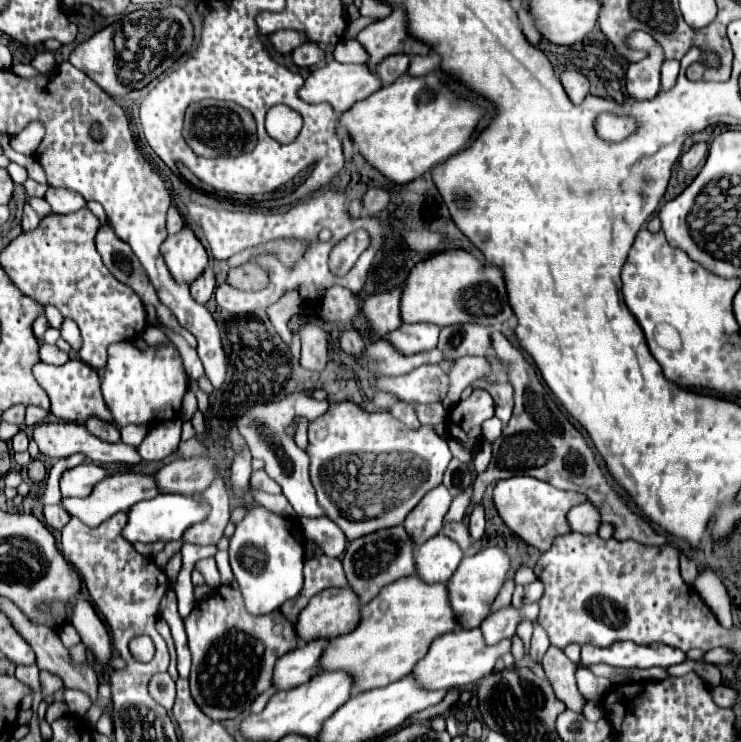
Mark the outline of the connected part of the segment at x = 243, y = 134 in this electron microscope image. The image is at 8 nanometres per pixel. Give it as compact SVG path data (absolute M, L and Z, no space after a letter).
M205 99L201 103L193 103L185 113L183 135L189 141L189 147L201 157L221 157L221 155L239 155L249 151L257 143L255 135L255 119L253 115L231 101L215 101Z

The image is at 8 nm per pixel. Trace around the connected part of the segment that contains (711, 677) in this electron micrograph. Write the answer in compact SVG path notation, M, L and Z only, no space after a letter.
M683 661L679 665L673 665L673 667L667 667L665 669L667 675L671 677L681 677L689 671L695 671L697 675L701 675L701 679L709 685L709 687L717 687L721 685L721 671L717 669L717 665L709 665L709 663L703 663L703 661Z

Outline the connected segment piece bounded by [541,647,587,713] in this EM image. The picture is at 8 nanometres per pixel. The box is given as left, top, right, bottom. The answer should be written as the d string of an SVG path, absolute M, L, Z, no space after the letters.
M549 647L543 661L541 661L547 679L551 679L551 685L557 693L557 697L567 705L567 709L581 713L581 709L585 707L585 697L579 693L577 683L575 683L575 671L577 665L573 661L567 659L567 655L557 649L557 647Z

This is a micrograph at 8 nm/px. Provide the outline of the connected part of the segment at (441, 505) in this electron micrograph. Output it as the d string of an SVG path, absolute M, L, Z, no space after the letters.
M437 485L419 501L419 505L411 511L411 515L407 515L403 523L407 531L415 535L415 543L421 545L441 531L449 505L451 505L451 493L447 491L445 485Z

